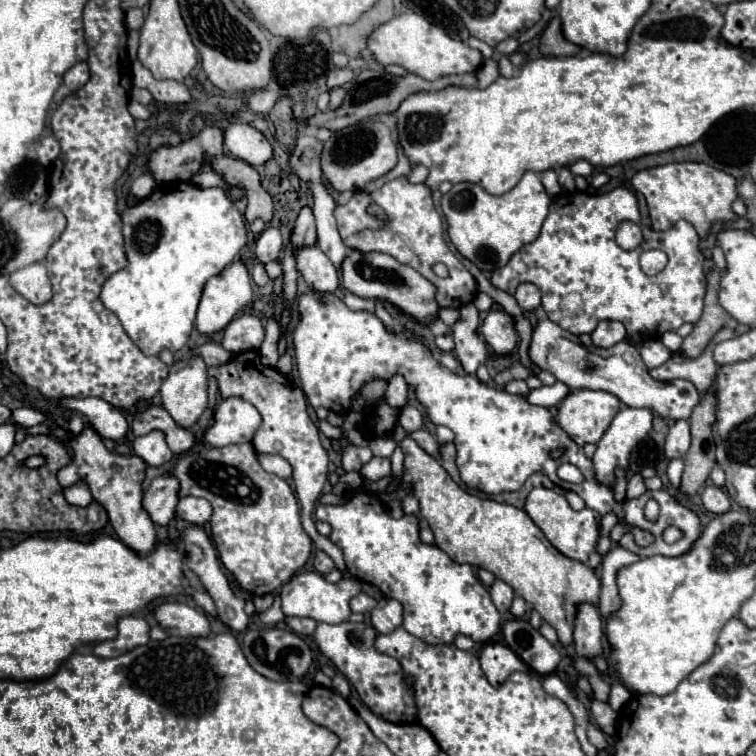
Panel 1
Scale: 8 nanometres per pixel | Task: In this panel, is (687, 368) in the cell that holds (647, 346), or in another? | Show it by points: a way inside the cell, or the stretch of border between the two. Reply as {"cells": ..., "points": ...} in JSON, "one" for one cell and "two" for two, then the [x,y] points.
{"cells":"two","points":[[649,370],[655,369],[656,367],[660,367],[660,365],[666,363],[666,361],[670,359],[671,353]]}

